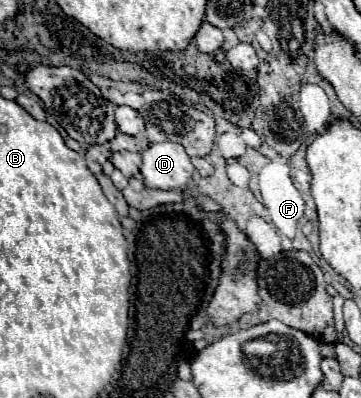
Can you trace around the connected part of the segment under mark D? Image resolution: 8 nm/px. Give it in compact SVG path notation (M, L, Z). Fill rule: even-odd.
M167 140L159 144L149 144L141 152L141 156L141 174L145 184L151 188L183 190L189 184L191 174L195 170L191 158L179 142Z

